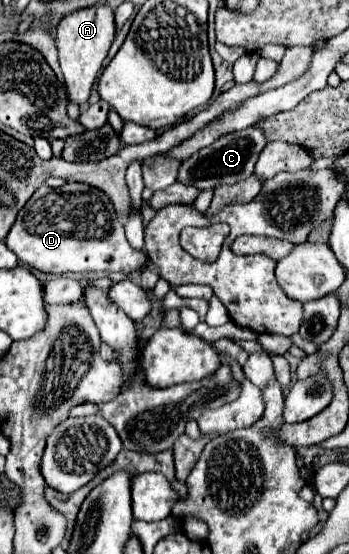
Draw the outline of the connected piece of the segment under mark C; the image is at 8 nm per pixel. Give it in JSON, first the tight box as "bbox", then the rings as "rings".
{"bbox":[177,125,269,189],"rings":[[[251,125],[243,131],[233,131],[233,133],[227,133],[225,137],[219,137],[213,145],[197,151],[189,161],[185,161],[181,167],[179,167],[179,175],[177,175],[177,181],[183,183],[183,185],[193,185],[195,189],[209,189],[209,187],[217,187],[217,185],[231,185],[231,183],[237,183],[237,181],[243,181],[249,177],[249,173],[253,173],[253,167],[257,163],[257,157],[259,153],[263,151],[263,147],[267,145],[269,141],[265,139],[265,133],[261,127],[257,125]]]}

